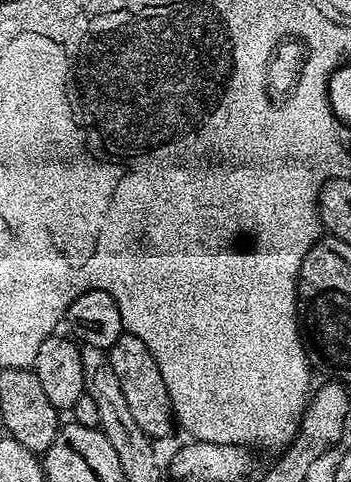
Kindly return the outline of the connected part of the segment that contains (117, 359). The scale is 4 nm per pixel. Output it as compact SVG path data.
M123 334L109 348L109 362L113 373L117 373L117 381L121 381L121 393L125 393L125 402L133 412L133 421L141 425L141 429L152 441L165 438L170 433L171 426L176 426L177 420L171 409L169 389L165 389L161 369L157 369L157 361L153 361L153 353L149 353L145 341Z

